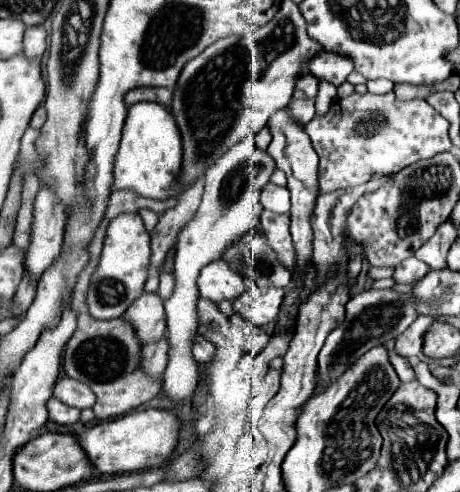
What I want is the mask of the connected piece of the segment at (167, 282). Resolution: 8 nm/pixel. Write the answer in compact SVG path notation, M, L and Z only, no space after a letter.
M162 270L162 272L160 272L160 288L158 288L158 294L166 300L166 296L170 296L172 288L174 288L174 278L172 278L172 274Z

